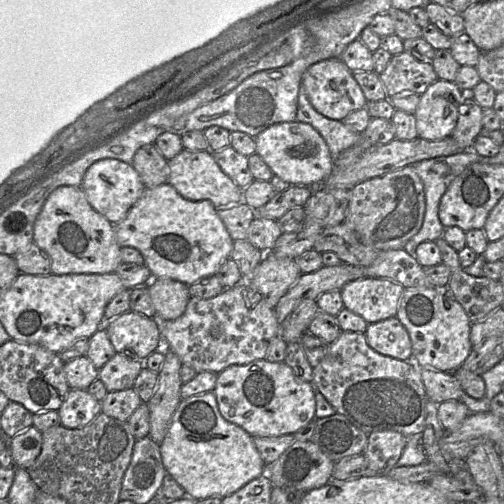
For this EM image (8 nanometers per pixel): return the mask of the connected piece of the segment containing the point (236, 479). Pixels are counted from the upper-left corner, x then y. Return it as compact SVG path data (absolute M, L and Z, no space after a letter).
M214 392L182 399L173 414L160 453L164 468L195 500L229 496L266 474L252 436L221 415Z

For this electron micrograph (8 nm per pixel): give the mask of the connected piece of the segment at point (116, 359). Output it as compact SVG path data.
M116 352L100 368L99 378L108 392L133 388L134 382L143 368L143 364L144 361L142 360L131 360L123 353Z

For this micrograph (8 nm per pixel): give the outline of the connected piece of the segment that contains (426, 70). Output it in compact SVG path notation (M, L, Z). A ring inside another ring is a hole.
M406 51L392 55L379 77L388 97L399 93L421 95L438 79L431 61L419 59Z

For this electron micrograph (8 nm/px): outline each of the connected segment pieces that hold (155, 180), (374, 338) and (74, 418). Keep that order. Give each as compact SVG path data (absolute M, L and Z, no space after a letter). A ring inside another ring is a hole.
M147 144L139 148L131 164L139 174L145 188L168 183L168 160L154 144Z
M396 316L368 324L365 337L375 351L398 360L410 361L412 342L408 331Z
M71 389L58 409L60 424L66 428L82 428L101 413L101 401L87 389Z

